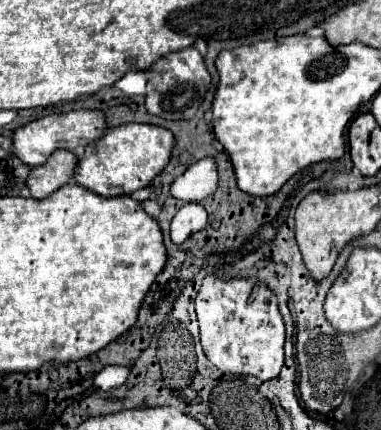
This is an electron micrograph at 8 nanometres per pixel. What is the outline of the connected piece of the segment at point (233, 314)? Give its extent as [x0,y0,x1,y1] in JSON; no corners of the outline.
[196,275,284,381]

